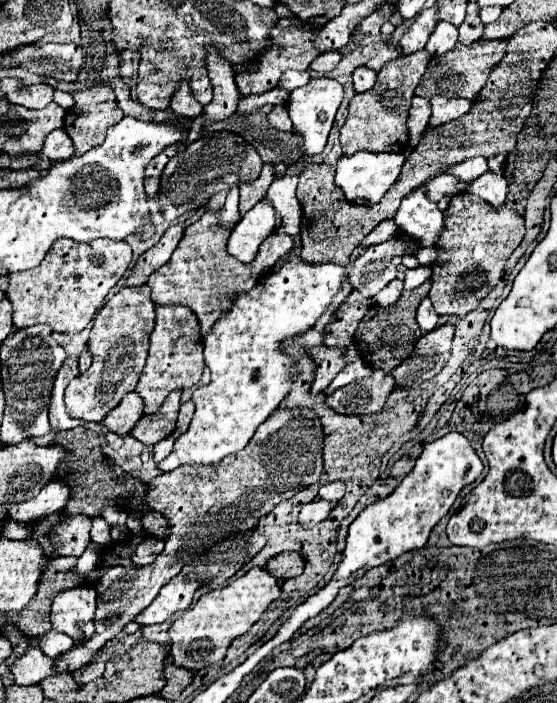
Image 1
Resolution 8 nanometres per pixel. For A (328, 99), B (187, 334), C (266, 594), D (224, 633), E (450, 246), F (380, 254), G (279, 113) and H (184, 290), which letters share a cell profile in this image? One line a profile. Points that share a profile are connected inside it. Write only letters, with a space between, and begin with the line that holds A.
A
B
C D
E
F
G
H

